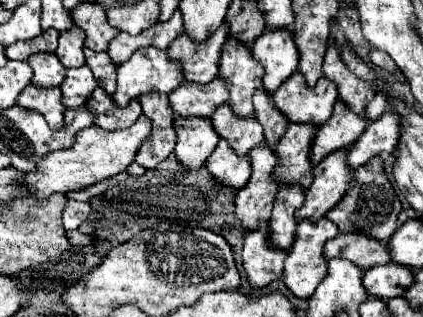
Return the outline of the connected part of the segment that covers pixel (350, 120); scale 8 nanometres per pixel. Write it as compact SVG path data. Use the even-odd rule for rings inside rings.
M337 101L333 107L333 113L329 121L317 129L313 143L311 143L311 165L317 165L325 155L337 151L337 149L347 149L351 147L359 135L365 131L367 119L365 115L351 113L343 101Z

